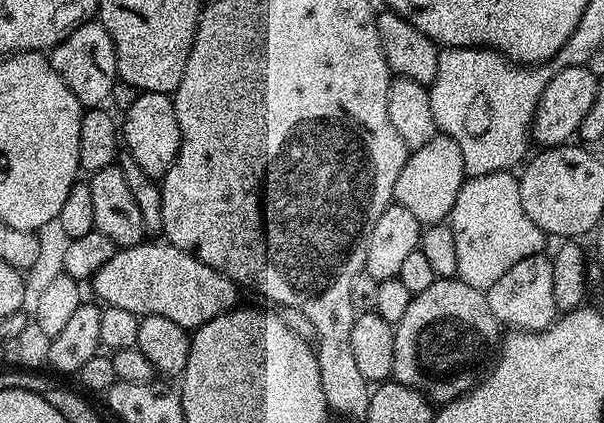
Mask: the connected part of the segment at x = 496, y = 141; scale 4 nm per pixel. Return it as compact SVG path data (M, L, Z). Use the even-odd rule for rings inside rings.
M454 46L441 50L439 72L429 87L431 112L435 112L438 131L459 144L466 175L512 171L526 161L533 117L555 73L551 67L510 62L488 48Z

